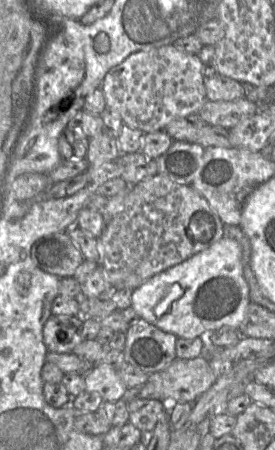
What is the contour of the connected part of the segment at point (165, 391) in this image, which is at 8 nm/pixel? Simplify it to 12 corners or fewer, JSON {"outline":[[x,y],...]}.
{"outline":[[209,358],[149,374],[160,399],[194,403],[217,377]]}

